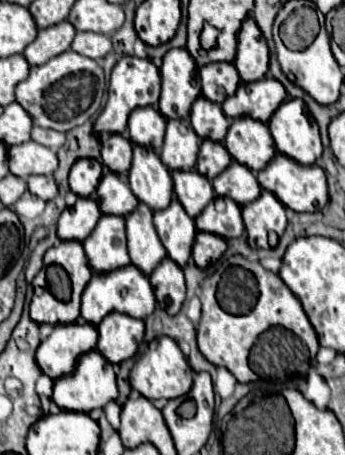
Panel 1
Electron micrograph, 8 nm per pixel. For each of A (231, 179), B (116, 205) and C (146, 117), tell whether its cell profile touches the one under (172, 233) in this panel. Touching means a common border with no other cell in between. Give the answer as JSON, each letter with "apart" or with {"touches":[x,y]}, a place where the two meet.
{"A":"apart","B":"apart","C":"apart"}

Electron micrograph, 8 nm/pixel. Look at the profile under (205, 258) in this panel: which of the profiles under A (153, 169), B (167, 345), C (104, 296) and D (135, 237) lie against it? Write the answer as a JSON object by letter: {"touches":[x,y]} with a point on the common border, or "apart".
{"A":"apart","B":"apart","C":"apart","D":"apart"}

